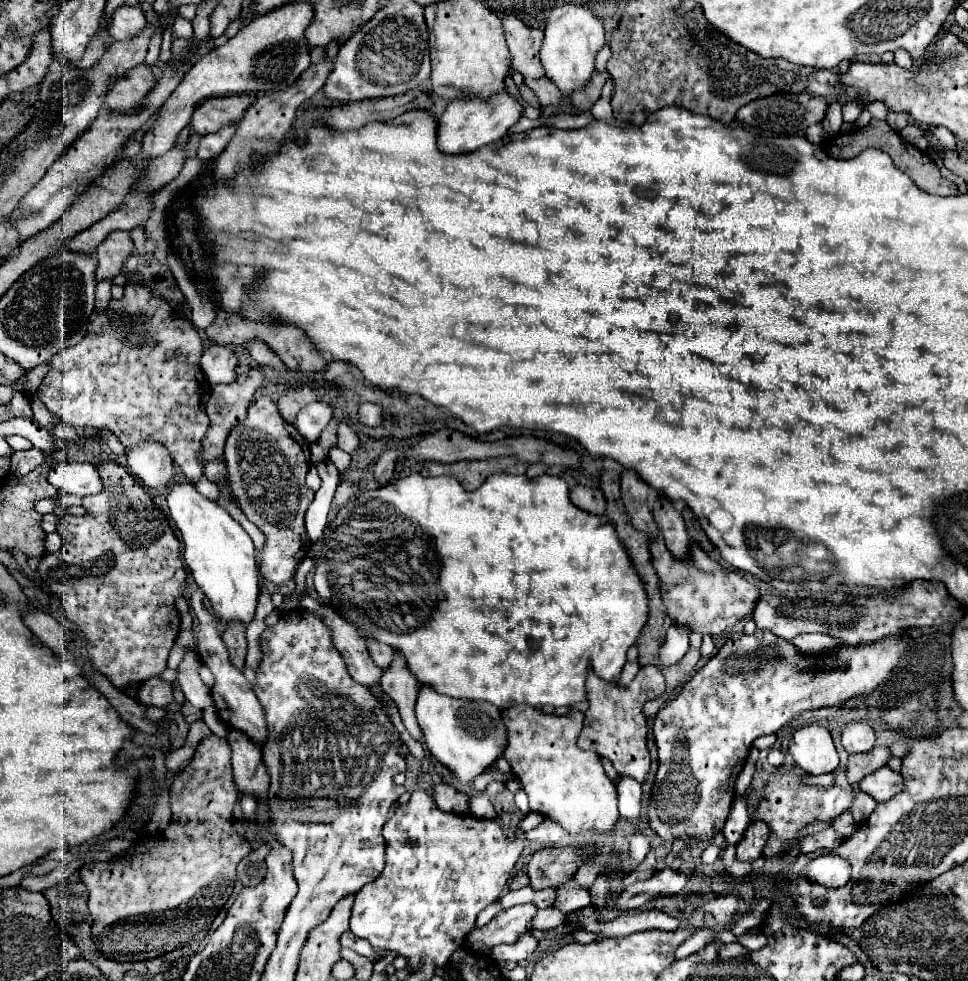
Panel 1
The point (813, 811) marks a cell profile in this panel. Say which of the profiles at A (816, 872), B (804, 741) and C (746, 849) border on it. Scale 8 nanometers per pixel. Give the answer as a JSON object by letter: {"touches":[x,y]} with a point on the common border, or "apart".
{"A":"apart","B":{"touches":[800,767]},"C":{"touches":[768,831]}}

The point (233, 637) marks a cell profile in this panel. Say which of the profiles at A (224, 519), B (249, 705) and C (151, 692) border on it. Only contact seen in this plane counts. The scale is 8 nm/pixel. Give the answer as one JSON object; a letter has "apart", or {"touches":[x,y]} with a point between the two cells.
{"A":{"touches":[236,622]},"B":{"touches":[228,652]},"C":"apart"}

